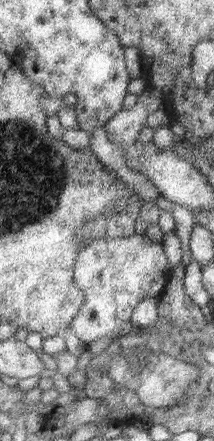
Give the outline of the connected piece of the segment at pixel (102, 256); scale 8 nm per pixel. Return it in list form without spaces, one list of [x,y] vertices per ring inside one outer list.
[[[133,234],[129,237],[119,237],[115,239],[101,239],[92,242],[85,250],[78,254],[76,268],[74,270],[73,281],[79,289],[86,295],[86,301],[81,312],[70,324],[71,331],[85,344],[97,342],[103,338],[112,340],[118,337],[114,334],[121,328],[123,322],[131,322],[134,310],[139,303],[148,298],[161,297],[166,289],[171,271],[168,269],[169,259],[164,251],[162,243],[155,243],[147,235]]]

